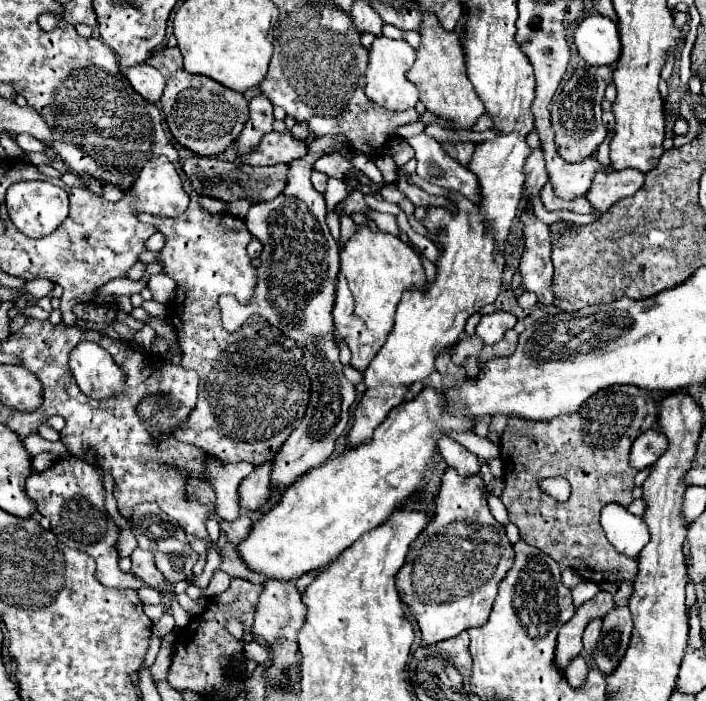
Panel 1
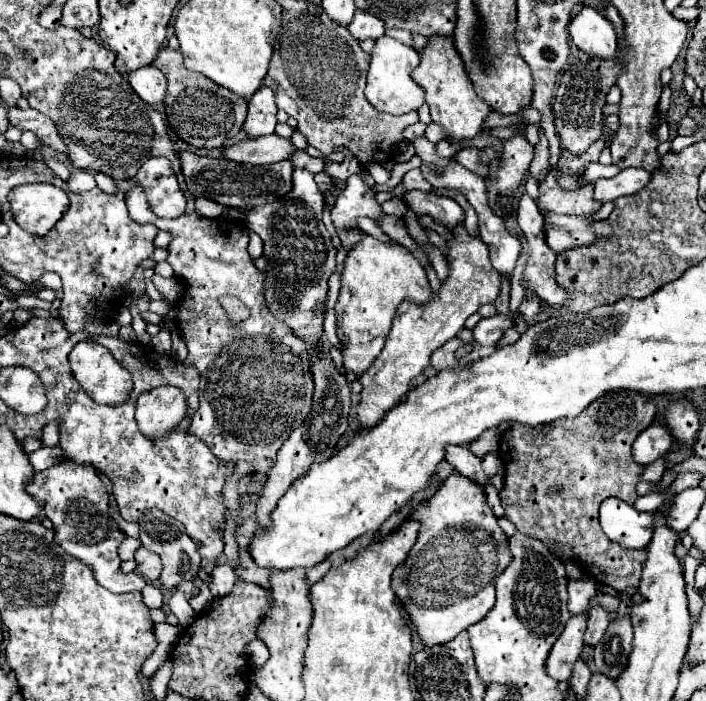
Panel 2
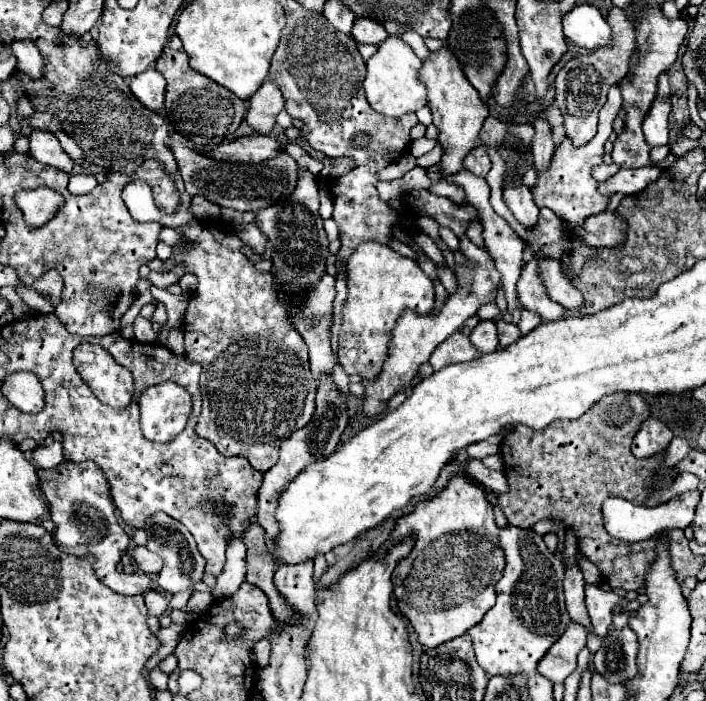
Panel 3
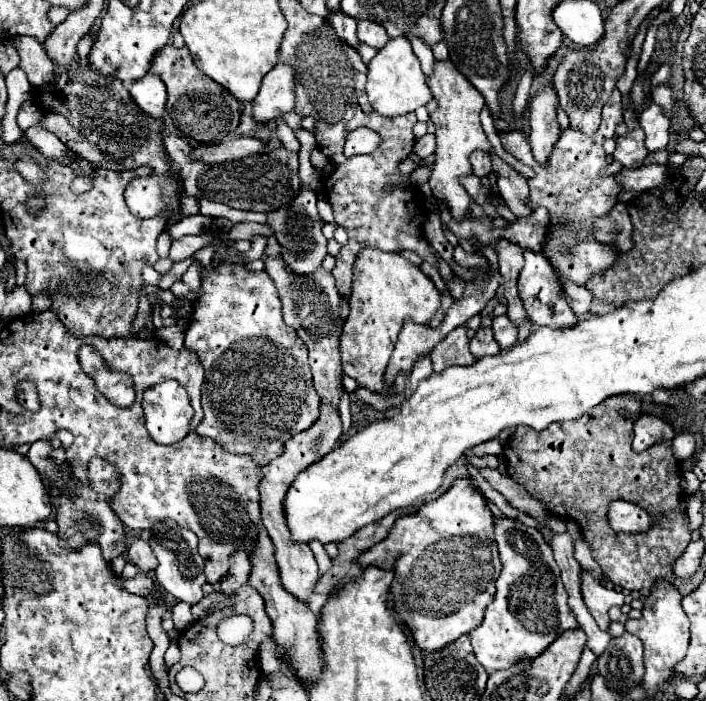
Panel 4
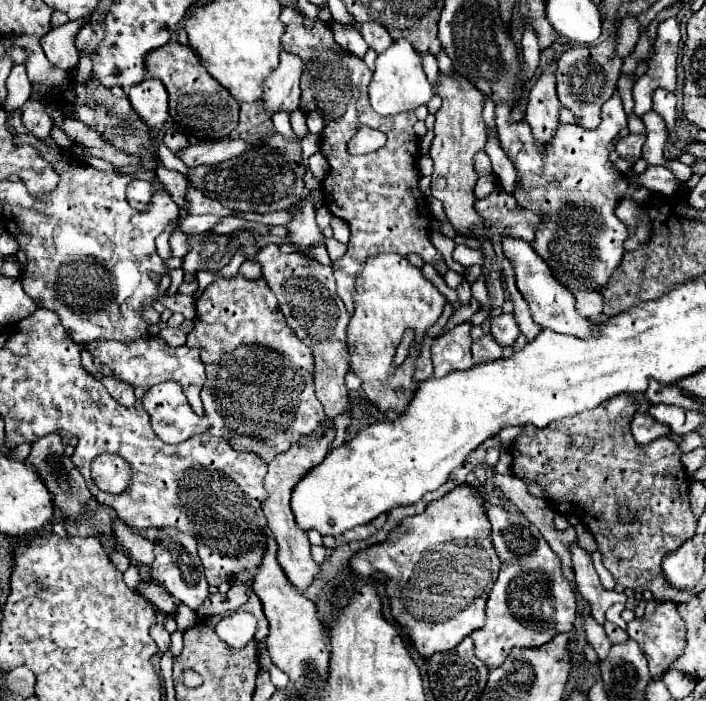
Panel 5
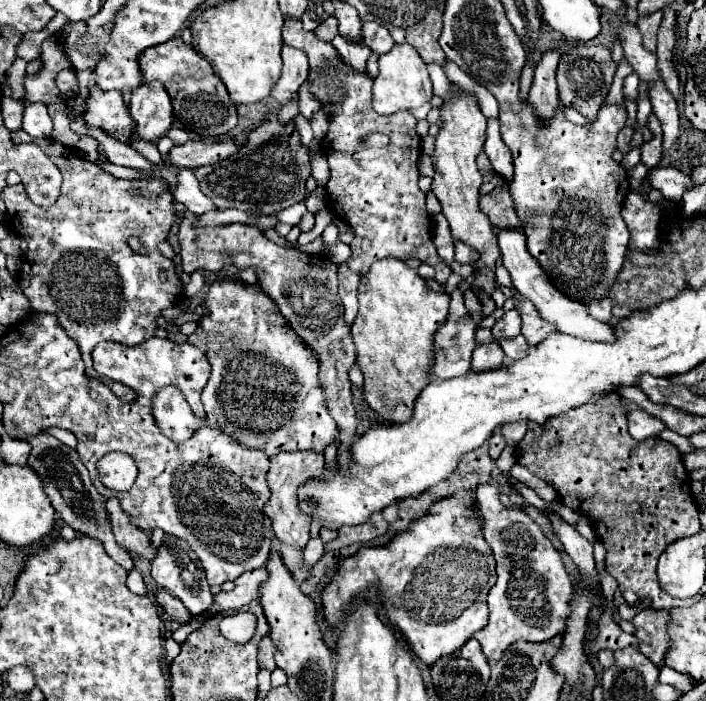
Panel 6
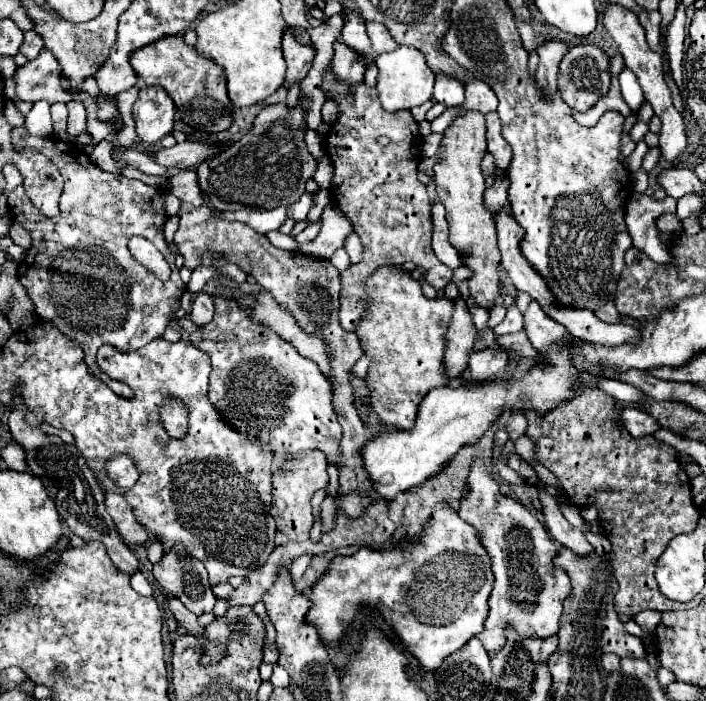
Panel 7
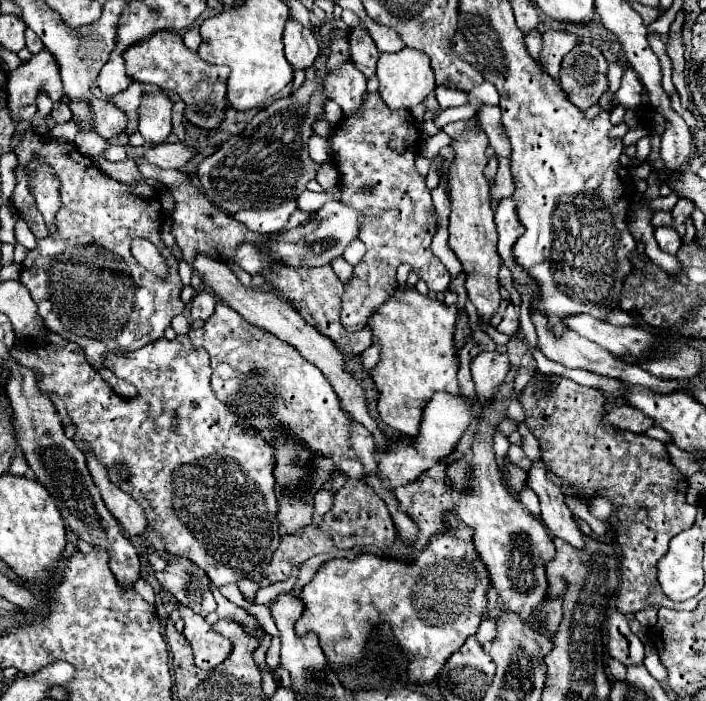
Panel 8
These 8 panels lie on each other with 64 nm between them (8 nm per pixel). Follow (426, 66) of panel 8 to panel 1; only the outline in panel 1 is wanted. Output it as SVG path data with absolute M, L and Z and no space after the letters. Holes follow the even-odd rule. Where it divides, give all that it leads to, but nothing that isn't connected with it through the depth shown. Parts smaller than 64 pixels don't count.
M376 36L370 48L370 62L366 68L366 96L386 110L410 110L416 108L420 92L412 82L408 82L406 72L416 62L416 50L406 40L390 40L386 36Z

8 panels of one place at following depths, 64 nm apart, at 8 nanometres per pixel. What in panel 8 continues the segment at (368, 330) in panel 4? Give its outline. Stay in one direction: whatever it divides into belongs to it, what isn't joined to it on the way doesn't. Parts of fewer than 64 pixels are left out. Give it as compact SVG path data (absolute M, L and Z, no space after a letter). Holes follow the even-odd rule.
M416 288L396 290L382 306L378 306L370 324L374 342L382 344L382 354L380 362L372 368L372 378L380 392L380 418L390 428L414 438L420 428L424 404L430 402L432 394L448 392L456 398L462 398L456 380L460 370L460 358L454 342L456 322L456 306L446 306L440 300L422 296Z

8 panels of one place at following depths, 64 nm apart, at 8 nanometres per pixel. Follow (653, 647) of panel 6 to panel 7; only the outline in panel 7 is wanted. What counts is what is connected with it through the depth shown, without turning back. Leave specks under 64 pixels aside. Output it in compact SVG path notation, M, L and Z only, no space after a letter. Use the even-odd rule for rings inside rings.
M644 610L644 612L638 612L638 614L634 616L634 620L636 620L636 622L644 628L644 632L648 634L648 638L646 638L646 650L648 650L648 652L654 650L652 644L650 644L650 636L654 634L654 630L656 630L660 618L662 618L662 614L660 614L658 610Z

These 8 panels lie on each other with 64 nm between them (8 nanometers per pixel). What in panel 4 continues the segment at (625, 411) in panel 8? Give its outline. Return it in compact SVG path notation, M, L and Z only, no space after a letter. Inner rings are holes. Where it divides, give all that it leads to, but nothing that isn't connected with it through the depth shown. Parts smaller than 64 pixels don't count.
M642 414L636 424L634 424L634 444L632 448L636 452L642 452L646 448L650 448L652 444L660 442L660 440L672 440L676 434L672 430L672 426L668 422L664 422L658 416L652 414Z

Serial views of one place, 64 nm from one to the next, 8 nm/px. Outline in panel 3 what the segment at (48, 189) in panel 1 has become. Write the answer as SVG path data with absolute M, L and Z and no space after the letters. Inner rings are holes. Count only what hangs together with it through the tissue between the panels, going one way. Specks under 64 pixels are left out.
M40 186L36 190L18 192L16 196L18 196L16 202L18 202L28 226L42 226L62 206L62 196L44 186Z

